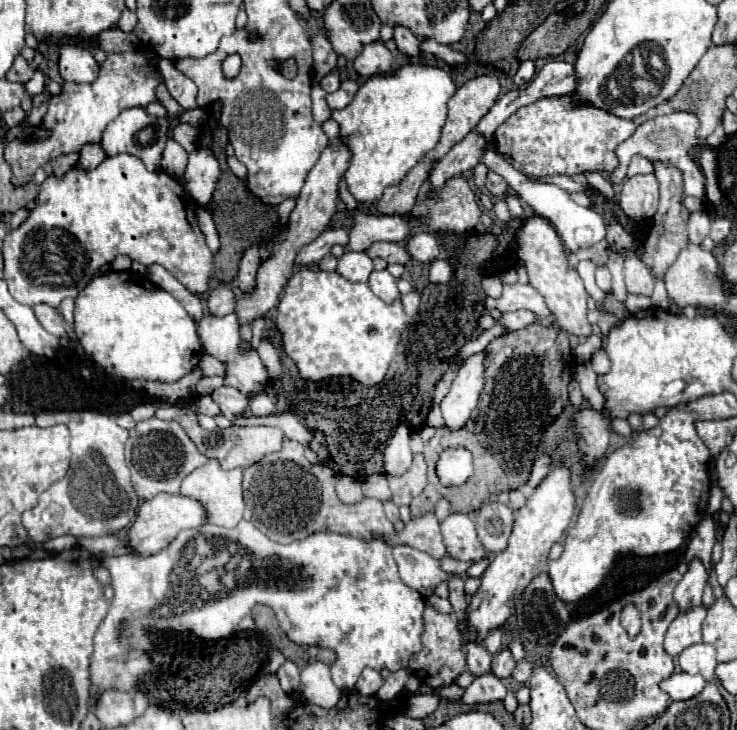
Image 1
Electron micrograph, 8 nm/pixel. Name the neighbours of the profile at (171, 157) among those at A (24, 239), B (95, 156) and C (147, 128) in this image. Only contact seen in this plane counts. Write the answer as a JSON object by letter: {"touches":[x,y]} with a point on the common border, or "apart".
{"A":{"touches":[170,174]},"B":"apart","C":{"touches":[162,152]}}

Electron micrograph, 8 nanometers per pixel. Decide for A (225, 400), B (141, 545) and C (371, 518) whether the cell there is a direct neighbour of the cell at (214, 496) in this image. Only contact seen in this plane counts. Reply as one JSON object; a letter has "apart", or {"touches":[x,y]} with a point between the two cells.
{"A":"apart","B":{"touches":[199,502]},"C":{"touches":[242,480]}}

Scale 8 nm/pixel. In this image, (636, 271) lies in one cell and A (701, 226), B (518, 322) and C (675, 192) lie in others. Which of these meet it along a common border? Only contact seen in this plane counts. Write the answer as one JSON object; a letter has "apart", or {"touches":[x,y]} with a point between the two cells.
{"A":"apart","B":"apart","C":{"touches":[648,268]}}

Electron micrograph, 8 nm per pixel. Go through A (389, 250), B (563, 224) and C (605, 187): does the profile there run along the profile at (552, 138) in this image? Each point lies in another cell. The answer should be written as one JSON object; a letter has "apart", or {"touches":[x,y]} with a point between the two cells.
{"A":"apart","B":{"touches":[515,166]},"C":{"touches":[597,171]}}

